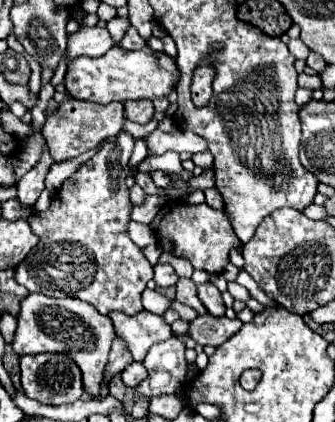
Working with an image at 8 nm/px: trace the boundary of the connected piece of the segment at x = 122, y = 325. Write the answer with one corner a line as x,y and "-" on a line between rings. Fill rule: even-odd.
140,311
136,315
126,313
108,313
108,317
114,323
116,335
126,343
126,349
130,351
134,361
144,361
148,349
154,343
166,341
172,337
170,325
150,311

